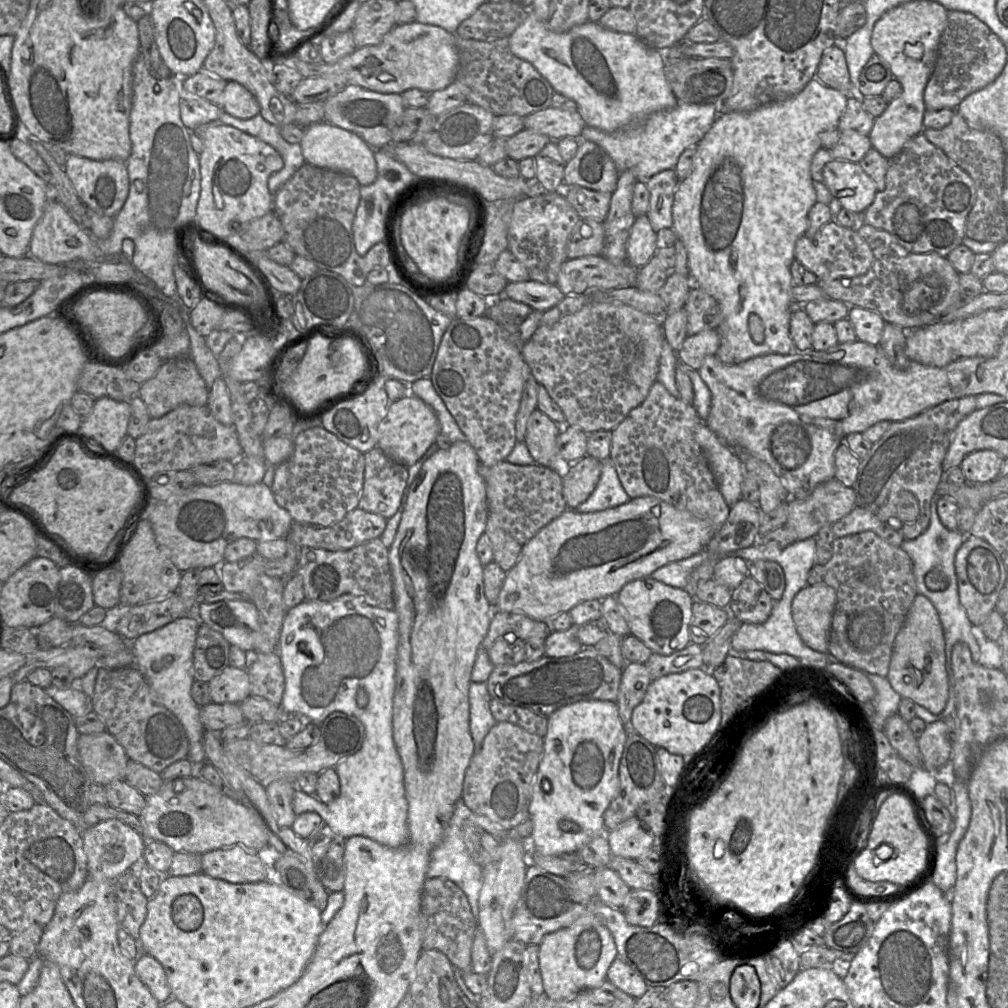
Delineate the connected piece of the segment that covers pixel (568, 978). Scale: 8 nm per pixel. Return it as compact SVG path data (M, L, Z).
M594 915L582 916L570 926L547 934L539 944L538 956L544 995L553 1000L566 1000L583 990L601 986L616 957L610 931Z

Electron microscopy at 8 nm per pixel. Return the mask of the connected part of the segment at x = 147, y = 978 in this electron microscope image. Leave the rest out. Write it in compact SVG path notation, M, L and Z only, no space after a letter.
M143 952L135 961L135 972L160 1004L171 998L165 969L154 957Z

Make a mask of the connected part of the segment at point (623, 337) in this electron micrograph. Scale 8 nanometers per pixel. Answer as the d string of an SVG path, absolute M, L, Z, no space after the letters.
M591 302L576 313L563 316L554 325L540 325L531 338L523 343L521 354L537 383L547 390L550 397L563 411L566 418L566 425L576 426L587 434L590 434L599 430L612 431L625 419L633 408L645 400L651 386L657 380L663 340L662 318L641 312L626 304Z

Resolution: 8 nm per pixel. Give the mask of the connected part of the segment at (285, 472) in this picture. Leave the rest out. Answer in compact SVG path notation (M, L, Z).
M319 425L294 439L293 454L275 468L271 491L276 503L289 512L295 523L329 527L358 507L364 471L364 454Z

